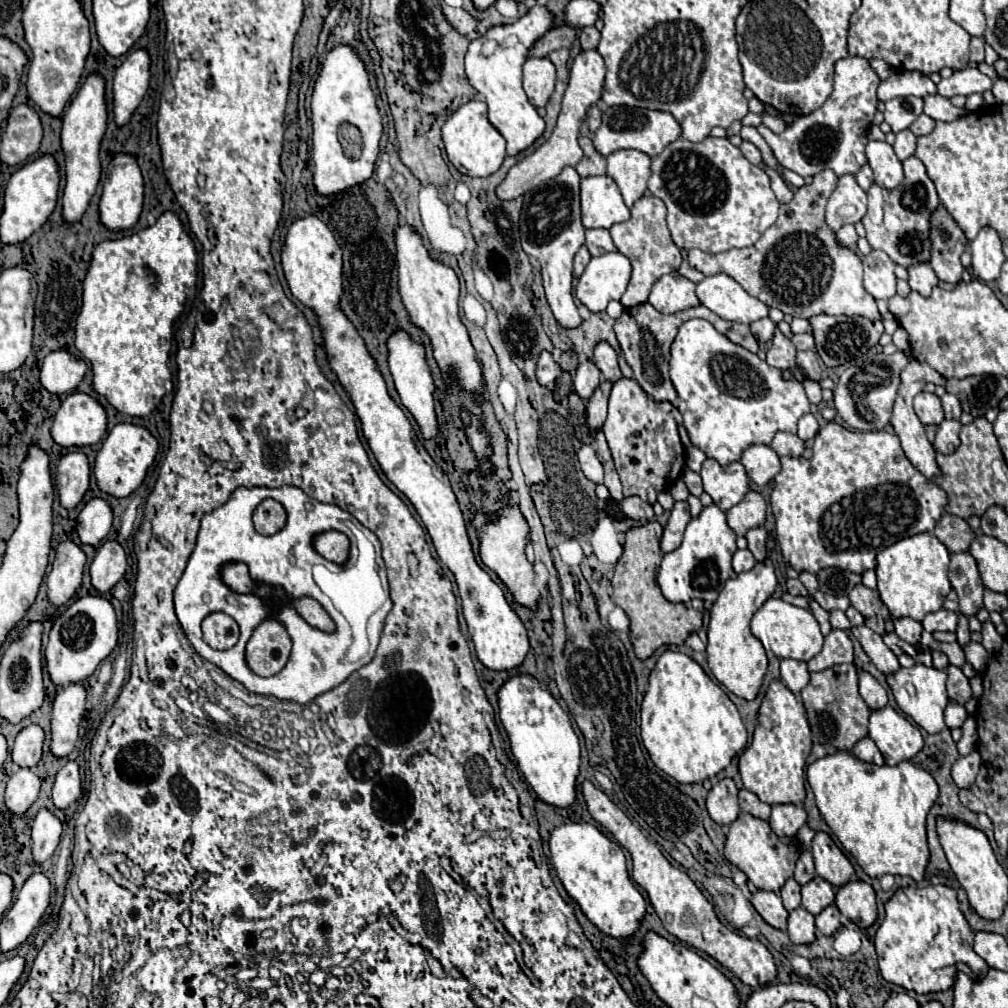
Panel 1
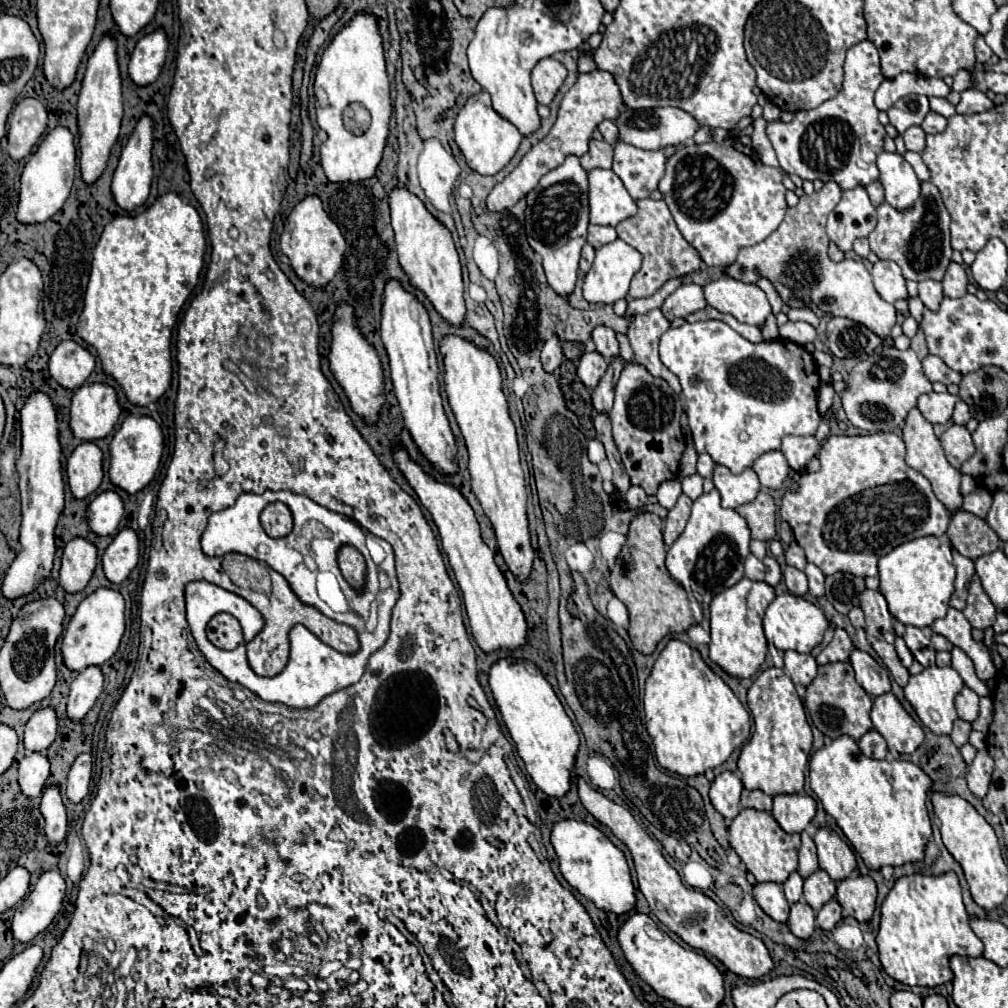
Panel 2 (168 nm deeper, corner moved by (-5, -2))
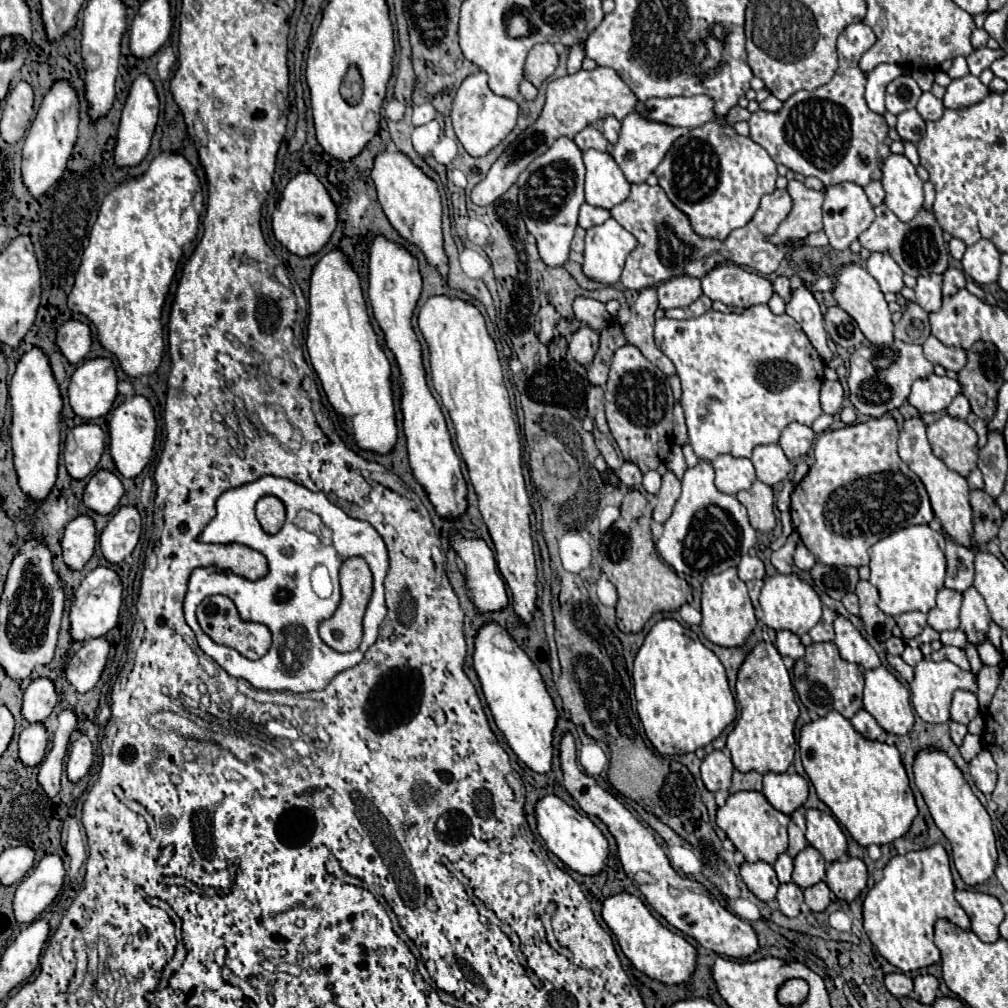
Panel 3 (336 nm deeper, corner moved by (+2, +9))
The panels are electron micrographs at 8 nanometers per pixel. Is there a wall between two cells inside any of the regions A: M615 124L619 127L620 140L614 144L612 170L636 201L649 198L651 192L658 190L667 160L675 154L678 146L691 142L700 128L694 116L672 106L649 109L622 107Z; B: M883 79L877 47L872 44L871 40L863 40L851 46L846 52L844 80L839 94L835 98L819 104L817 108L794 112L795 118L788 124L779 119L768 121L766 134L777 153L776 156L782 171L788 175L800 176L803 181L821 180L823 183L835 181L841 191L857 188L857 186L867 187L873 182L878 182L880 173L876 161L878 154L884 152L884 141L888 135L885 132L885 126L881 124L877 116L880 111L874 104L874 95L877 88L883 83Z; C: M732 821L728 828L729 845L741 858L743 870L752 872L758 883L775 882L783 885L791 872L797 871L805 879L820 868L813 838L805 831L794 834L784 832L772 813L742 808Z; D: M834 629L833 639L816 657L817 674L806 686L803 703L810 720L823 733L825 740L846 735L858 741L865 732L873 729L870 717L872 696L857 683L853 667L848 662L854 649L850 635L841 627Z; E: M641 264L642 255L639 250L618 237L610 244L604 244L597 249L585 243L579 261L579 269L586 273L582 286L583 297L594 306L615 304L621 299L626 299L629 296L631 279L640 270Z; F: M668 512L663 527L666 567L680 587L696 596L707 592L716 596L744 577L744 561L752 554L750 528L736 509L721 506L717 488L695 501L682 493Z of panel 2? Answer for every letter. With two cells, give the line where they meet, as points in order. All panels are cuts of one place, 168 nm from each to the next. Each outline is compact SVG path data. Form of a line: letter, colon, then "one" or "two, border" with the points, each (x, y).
A: two, border (620, 140), (623, 139), (643, 149), (658, 149), (666, 145), (675, 145), (677, 147)
B: one
C: two, border (800, 833), (797, 852), (797, 870)
D: two, border (847, 661), (834, 661), (818, 665)
E: two, border (595, 249), (594, 258), (586, 272)
F: two, border (692, 501), (684, 528), (667, 548)

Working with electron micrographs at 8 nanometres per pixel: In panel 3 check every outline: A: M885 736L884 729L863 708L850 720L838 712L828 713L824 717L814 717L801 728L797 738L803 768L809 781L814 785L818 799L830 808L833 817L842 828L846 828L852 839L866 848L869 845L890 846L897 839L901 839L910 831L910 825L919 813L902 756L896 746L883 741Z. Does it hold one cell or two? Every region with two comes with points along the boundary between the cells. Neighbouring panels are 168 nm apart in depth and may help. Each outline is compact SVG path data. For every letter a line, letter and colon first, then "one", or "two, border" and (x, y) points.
A: two, border (849, 720), (853, 727), (866, 738), (882, 741)

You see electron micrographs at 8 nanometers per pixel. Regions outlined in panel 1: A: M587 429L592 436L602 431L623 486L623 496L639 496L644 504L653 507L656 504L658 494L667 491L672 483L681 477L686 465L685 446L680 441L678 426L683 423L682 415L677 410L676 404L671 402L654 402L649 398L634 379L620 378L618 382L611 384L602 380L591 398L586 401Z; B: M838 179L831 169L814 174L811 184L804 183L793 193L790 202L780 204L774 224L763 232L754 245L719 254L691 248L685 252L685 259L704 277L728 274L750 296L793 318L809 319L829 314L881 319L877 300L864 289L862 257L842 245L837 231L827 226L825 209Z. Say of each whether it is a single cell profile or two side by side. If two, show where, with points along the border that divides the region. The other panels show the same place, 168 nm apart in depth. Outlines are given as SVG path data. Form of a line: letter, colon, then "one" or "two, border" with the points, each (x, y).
A: two, border (612, 385), (606, 406), (606, 416), (601, 430)
B: one

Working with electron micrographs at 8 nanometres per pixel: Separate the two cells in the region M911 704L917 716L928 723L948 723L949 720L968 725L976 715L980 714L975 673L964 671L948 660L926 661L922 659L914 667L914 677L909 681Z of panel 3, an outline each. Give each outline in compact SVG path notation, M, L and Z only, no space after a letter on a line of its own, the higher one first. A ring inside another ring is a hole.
M922 659L914 667L914 677L909 681L909 693L911 693L911 704L917 716L928 723L948 723L951 710L951 699L953 693L958 689L965 689L977 693L977 680L975 673L964 671L958 665L948 660L926 661Z
M958 689L951 699L949 718L968 725L976 715L980 714L977 695L965 689Z

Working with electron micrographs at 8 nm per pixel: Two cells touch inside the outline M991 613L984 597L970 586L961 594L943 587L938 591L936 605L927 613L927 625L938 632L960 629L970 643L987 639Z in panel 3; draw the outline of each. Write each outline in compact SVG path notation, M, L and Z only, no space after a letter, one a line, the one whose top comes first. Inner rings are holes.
M973 586L968 587L961 595L959 629L966 633L970 643L980 643L987 639L990 622L993 622L990 610L984 597Z
M943 587L938 591L936 605L927 613L927 625L938 632L959 629L962 595Z

